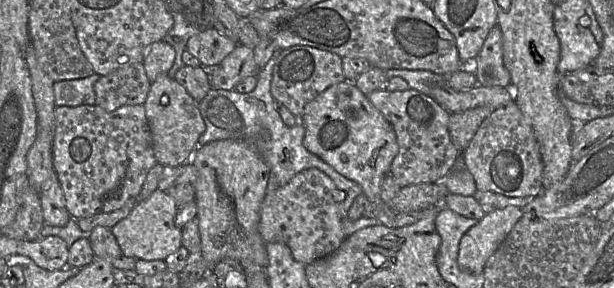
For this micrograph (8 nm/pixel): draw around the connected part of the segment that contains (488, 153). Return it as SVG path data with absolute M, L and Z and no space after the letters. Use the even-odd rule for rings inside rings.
M512 100L494 110L479 126L461 160L474 177L477 190L507 197L535 197L543 191L543 162L531 124Z

